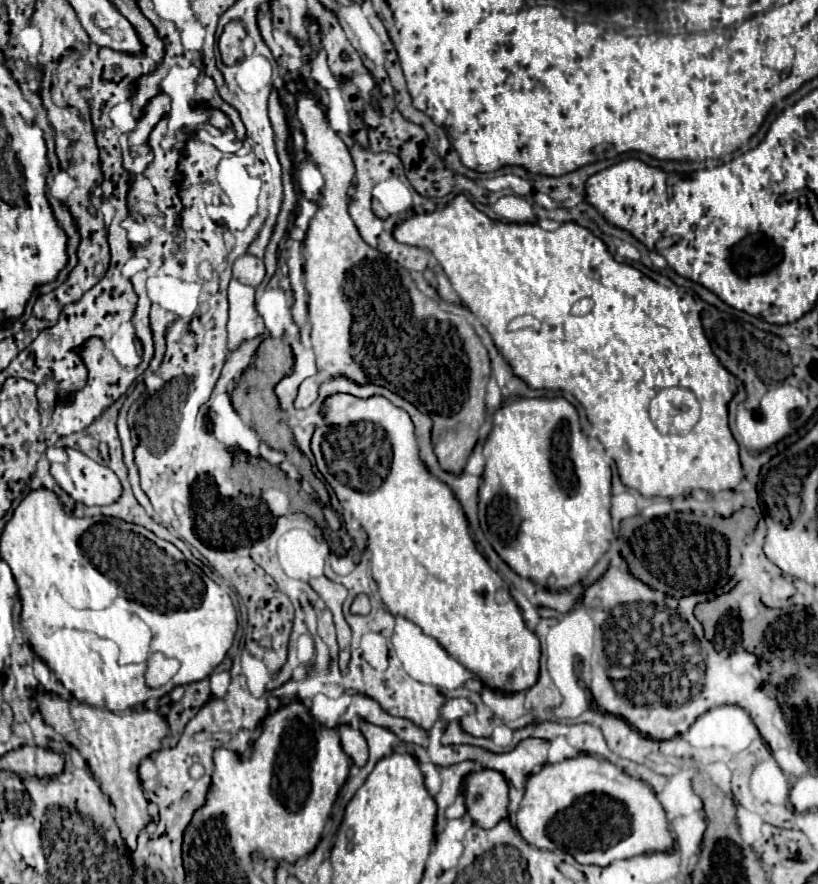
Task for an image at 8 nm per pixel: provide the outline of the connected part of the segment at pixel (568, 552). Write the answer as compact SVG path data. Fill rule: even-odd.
M516 398L510 404L504 404L496 414L494 414L494 426L490 432L488 442L484 444L484 458L486 458L486 470L482 476L482 486L480 486L480 504L478 504L478 516L480 516L480 528L492 548L498 552L498 556L522 578L528 578L540 586L546 588L570 588L584 580L588 572L594 568L594 564L602 558L602 554L610 548L610 542L614 538L612 532L612 520L610 520L610 466L608 462L594 452L588 446L586 436L582 434L580 420L576 408L564 400L564 398Z

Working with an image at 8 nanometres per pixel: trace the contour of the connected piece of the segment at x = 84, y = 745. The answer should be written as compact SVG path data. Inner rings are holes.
M50 692L38 694L36 700L44 722L50 724L60 736L64 736L64 740L70 742L76 750L80 750L96 782L100 782L102 792L106 792L116 806L116 824L122 832L126 846L130 850L136 850L138 834L152 822L152 816L148 814L148 800L142 792L138 766L144 758L162 748L162 740L168 734L168 724L164 716L150 710L130 710L124 714L116 714L88 704L74 704Z

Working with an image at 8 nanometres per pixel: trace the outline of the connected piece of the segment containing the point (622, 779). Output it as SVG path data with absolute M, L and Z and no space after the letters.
M588 754L558 764L546 764L540 774L528 778L526 794L516 814L516 828L530 846L542 850L564 850L572 854L580 864L610 866L614 860L674 850L670 824L656 794L644 782L622 774L622 770L612 762L598 760Z

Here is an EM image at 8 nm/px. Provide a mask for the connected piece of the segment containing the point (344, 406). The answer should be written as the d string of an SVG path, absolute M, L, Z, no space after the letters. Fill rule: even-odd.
M336 394L324 402L324 408L326 426L316 428L312 452L318 470L334 488L340 504L360 520L368 534L372 578L378 584L378 594L386 608L394 616L408 618L418 624L424 634L436 638L452 658L474 672L488 688L504 694L532 688L540 672L540 640L524 624L522 612L510 596L510 586L478 552L468 532L464 510L458 510L458 500L450 486L434 478L422 464L410 416L382 396L360 400L350 394ZM482 590L488 594L482 596Z

